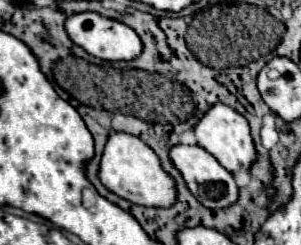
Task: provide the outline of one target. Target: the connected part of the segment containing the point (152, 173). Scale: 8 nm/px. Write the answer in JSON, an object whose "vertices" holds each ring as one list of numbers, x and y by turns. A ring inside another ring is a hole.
{"vertices":[[111,134,105,146,105,154,101,158,101,170,99,170,101,182,115,192,117,196,141,204,141,206,153,206,153,208,169,208,177,202,177,182,171,174,167,174,161,166,159,156,153,148,149,148,141,138,131,134]]}

